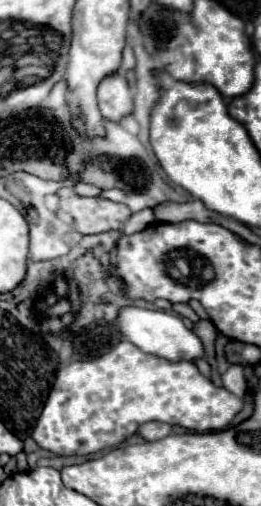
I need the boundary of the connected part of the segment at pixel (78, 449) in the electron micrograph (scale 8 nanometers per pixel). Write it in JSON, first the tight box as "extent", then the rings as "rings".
{"extent":[32,340,242,456],"rings":[[[122,340],[104,356],[90,362],[72,362],[58,370],[56,382],[48,394],[44,410],[32,432],[36,444],[56,456],[86,456],[104,448],[118,446],[138,432],[146,422],[166,422],[188,428],[192,432],[214,432],[224,430],[232,418],[242,410],[242,400],[230,394],[226,388],[214,386],[206,380],[192,362],[170,364],[162,358],[144,354],[132,342]]]}

